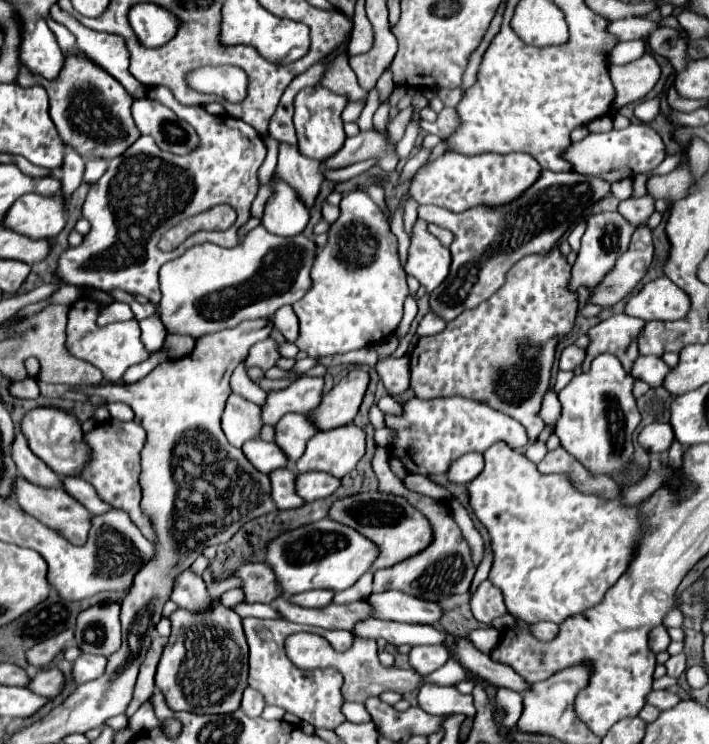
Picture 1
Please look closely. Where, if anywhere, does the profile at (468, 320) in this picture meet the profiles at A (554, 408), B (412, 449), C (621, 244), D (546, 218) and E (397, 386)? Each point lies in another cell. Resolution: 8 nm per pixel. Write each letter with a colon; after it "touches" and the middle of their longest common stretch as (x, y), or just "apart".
A: touches (540, 407)
B: touches (482, 402)
C: touches (569, 278)
D: touches (504, 283)
E: touches (409, 371)

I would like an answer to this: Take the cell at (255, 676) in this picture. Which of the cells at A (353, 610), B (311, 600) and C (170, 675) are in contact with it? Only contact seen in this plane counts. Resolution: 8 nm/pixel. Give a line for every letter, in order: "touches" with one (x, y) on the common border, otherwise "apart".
A: touches (314, 625)
B: apart
C: touches (248, 650)

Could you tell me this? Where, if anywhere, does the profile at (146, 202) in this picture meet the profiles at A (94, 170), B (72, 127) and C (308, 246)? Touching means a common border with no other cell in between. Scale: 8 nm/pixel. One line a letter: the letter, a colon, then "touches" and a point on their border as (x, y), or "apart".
A: touches (104, 172)
B: touches (126, 150)
C: touches (184, 252)

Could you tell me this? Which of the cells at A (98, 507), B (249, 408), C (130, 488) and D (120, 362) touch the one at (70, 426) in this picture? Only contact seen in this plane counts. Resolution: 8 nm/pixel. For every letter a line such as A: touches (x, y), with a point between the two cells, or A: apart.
A: touches (70, 475)
B: apart
C: touches (89, 453)
D: apart

